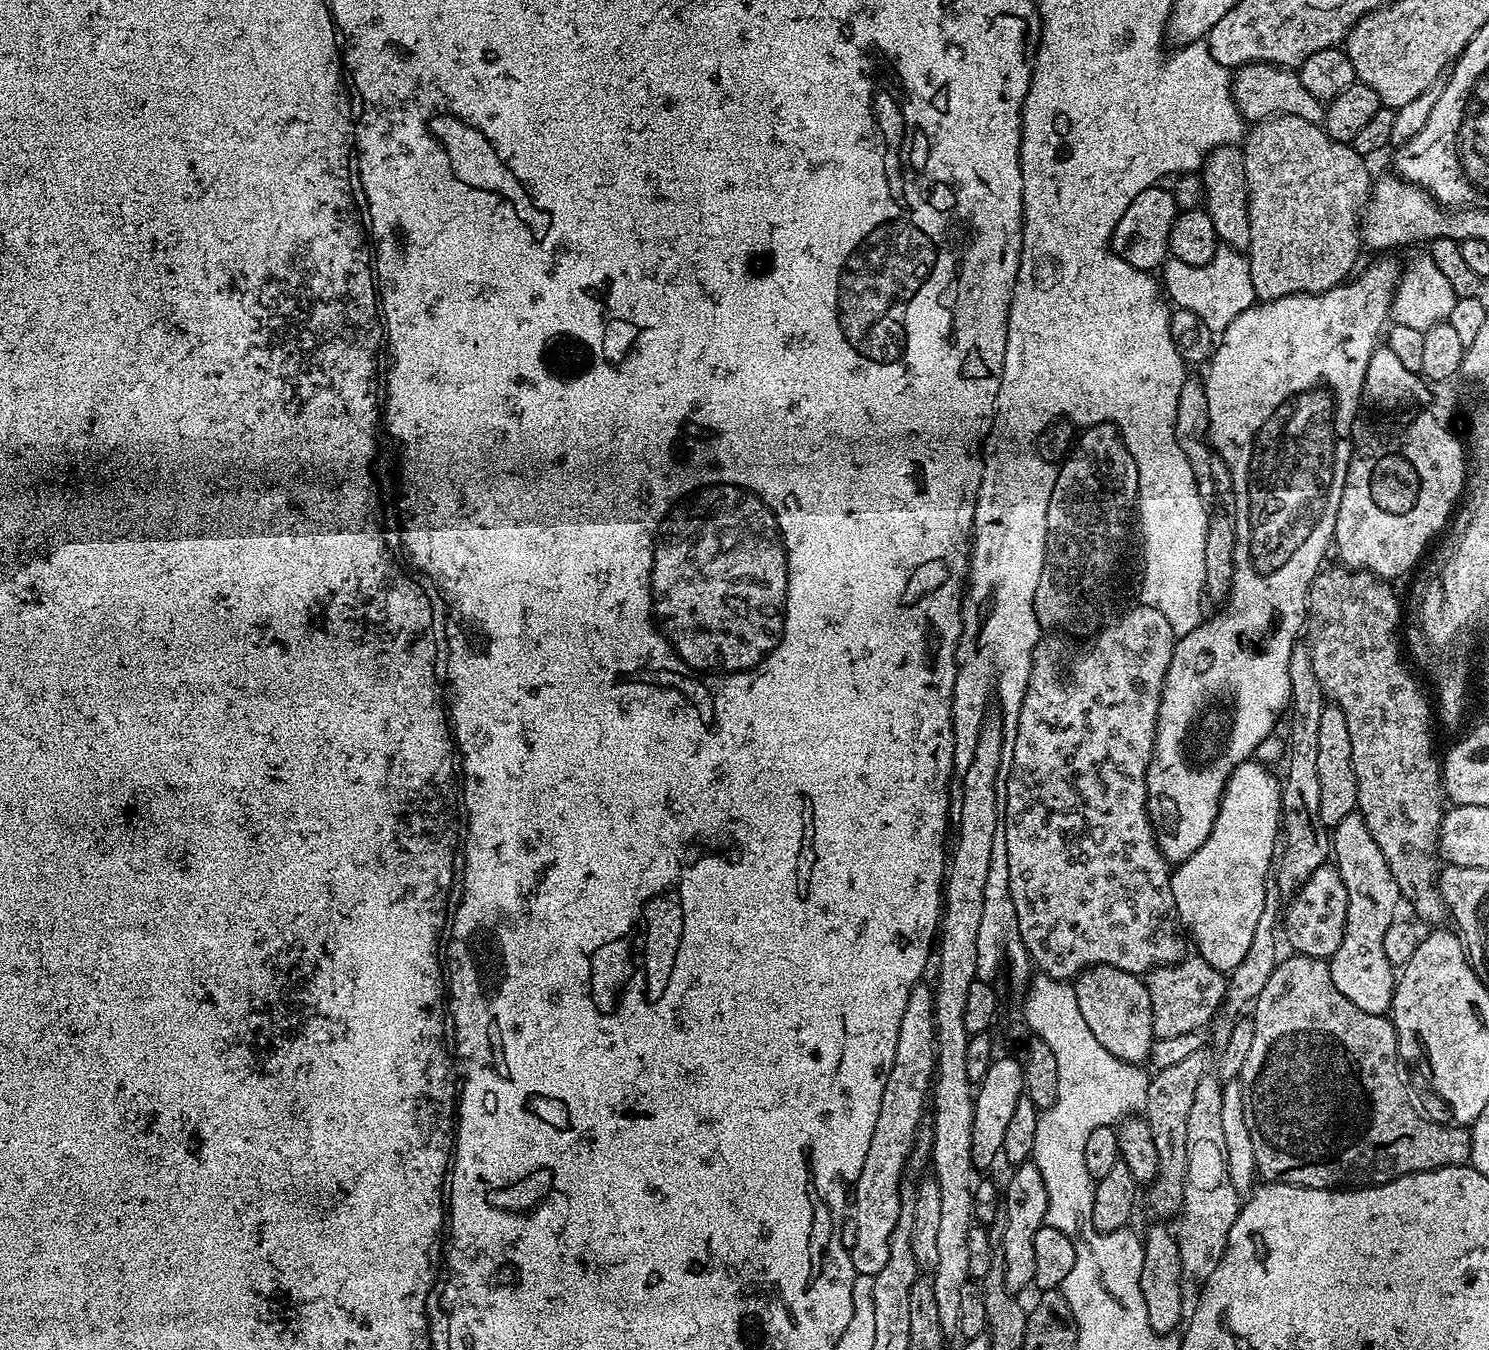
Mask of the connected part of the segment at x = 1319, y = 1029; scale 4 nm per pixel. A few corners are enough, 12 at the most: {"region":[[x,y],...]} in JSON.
{"region":[[1281,959],[1238,1077],[1257,1173],[1340,1190],[1468,1164],[1387,1015]]}

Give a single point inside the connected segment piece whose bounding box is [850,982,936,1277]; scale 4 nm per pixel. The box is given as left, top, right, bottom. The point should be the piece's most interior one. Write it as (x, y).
(877, 1191)

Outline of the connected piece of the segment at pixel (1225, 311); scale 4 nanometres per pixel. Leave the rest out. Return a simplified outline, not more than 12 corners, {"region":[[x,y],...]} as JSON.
{"region":[[1227,246],[1202,267],[1169,257],[1173,305],[1214,334],[1256,300],[1247,257]]}

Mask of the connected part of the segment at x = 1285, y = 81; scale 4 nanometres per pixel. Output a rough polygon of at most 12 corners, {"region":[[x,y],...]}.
{"region":[[1243,64],[1230,80],[1248,122],[1301,116],[1320,124],[1325,105],[1295,71]]}

